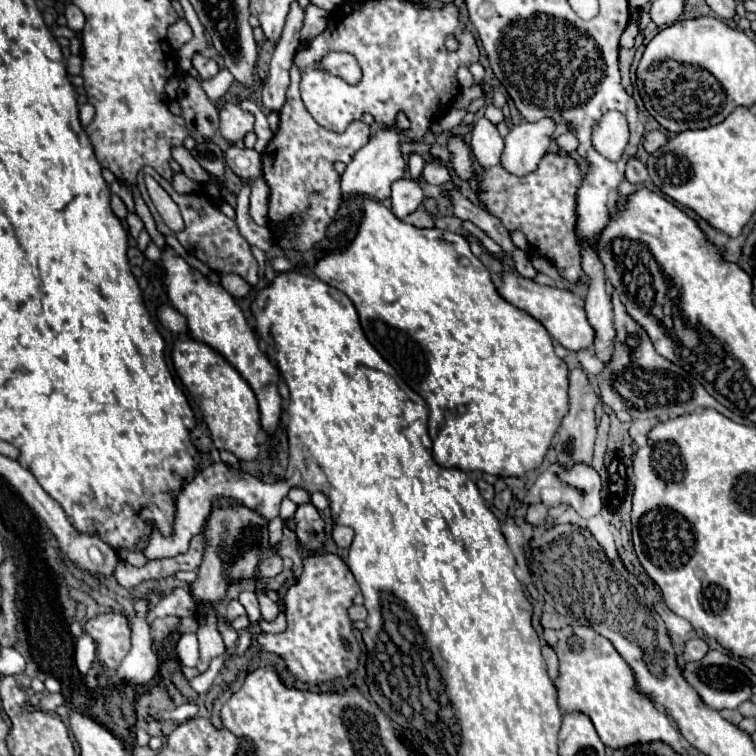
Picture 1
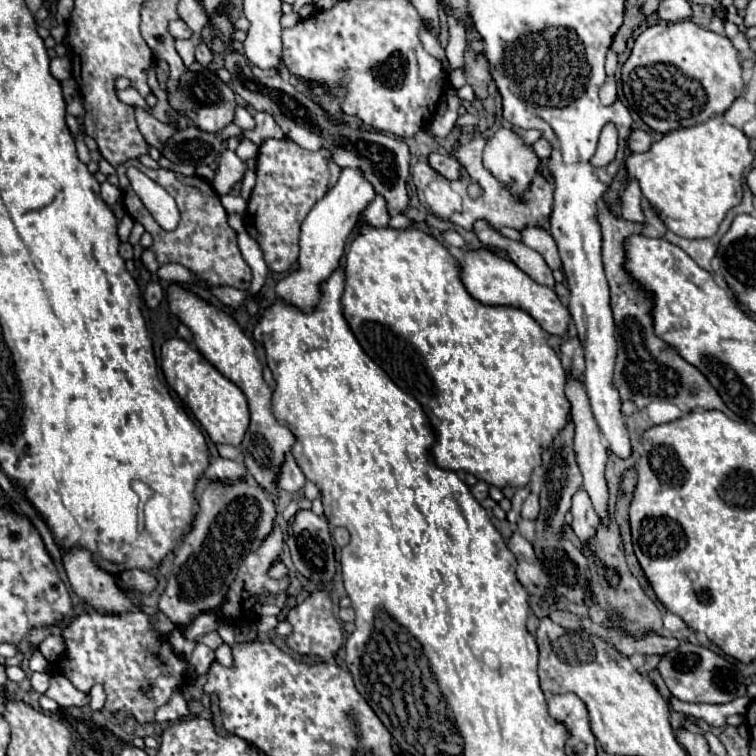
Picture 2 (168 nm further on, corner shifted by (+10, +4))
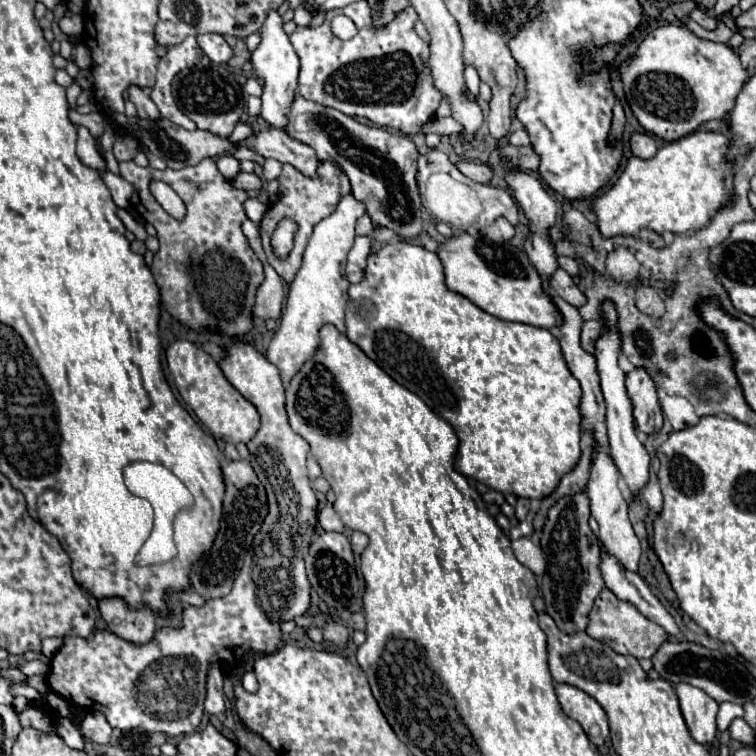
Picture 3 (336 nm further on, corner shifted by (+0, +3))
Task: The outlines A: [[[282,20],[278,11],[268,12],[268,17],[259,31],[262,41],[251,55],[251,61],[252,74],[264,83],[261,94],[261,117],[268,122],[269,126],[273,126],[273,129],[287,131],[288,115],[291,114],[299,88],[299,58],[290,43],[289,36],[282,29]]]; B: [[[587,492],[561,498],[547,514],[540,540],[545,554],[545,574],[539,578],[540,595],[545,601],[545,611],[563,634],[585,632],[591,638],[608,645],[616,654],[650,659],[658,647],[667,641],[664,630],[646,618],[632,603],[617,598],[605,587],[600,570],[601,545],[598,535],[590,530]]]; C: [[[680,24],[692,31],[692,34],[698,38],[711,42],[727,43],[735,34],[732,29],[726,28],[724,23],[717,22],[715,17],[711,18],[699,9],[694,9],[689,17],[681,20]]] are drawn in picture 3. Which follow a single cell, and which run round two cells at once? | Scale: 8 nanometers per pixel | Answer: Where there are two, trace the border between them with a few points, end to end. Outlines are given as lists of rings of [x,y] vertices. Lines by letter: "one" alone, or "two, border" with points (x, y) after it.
A: one
B: two, border (605, 587), (599, 592), (589, 609), (586, 630)
C: two, border (688, 17), (709, 30), (716, 29), (719, 23)

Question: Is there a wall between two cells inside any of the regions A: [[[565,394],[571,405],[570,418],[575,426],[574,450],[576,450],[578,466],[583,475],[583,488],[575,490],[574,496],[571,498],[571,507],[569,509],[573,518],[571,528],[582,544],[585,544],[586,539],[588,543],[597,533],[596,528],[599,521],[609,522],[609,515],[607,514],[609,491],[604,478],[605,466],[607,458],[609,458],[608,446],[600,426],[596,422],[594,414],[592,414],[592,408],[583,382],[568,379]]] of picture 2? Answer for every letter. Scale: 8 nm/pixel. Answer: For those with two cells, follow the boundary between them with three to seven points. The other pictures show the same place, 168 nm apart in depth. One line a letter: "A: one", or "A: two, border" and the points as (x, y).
A: two, border (583, 487), (592, 504), (600, 520)

